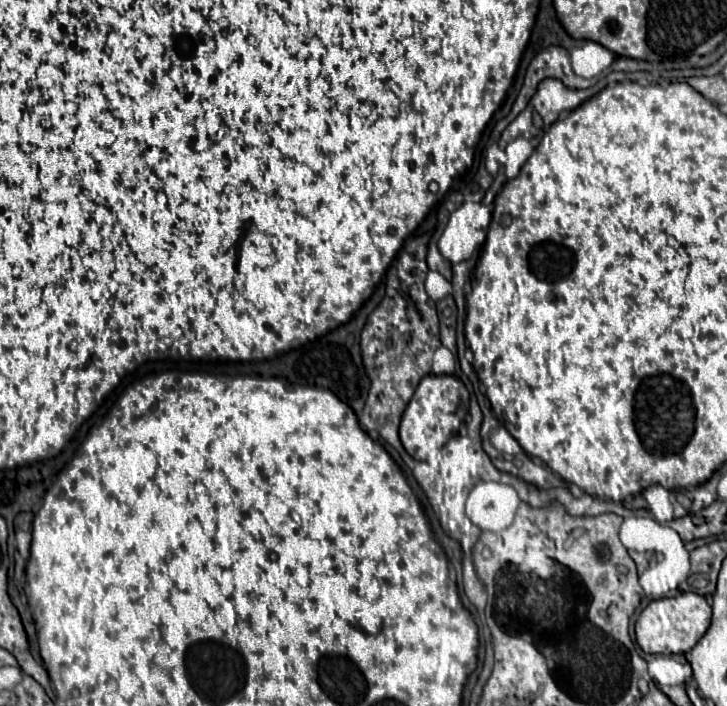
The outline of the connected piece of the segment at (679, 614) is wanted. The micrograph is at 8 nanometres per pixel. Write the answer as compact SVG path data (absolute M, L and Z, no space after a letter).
M681 593L677 597L655 599L641 611L637 619L635 625L637 643L645 653L659 653L659 655L687 653L705 635L709 623L711 623L711 607L703 595Z

